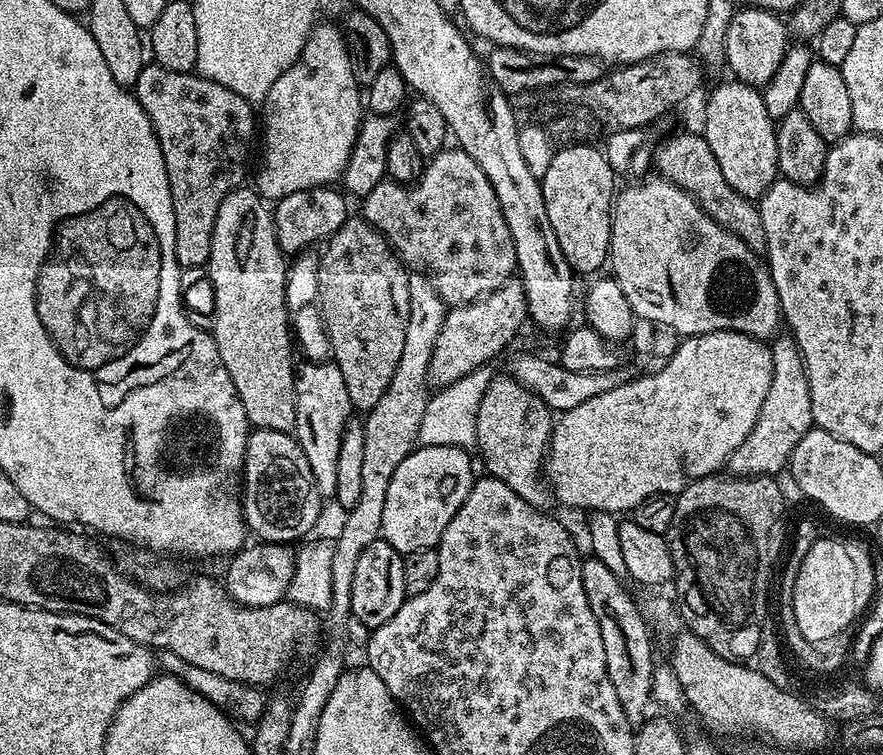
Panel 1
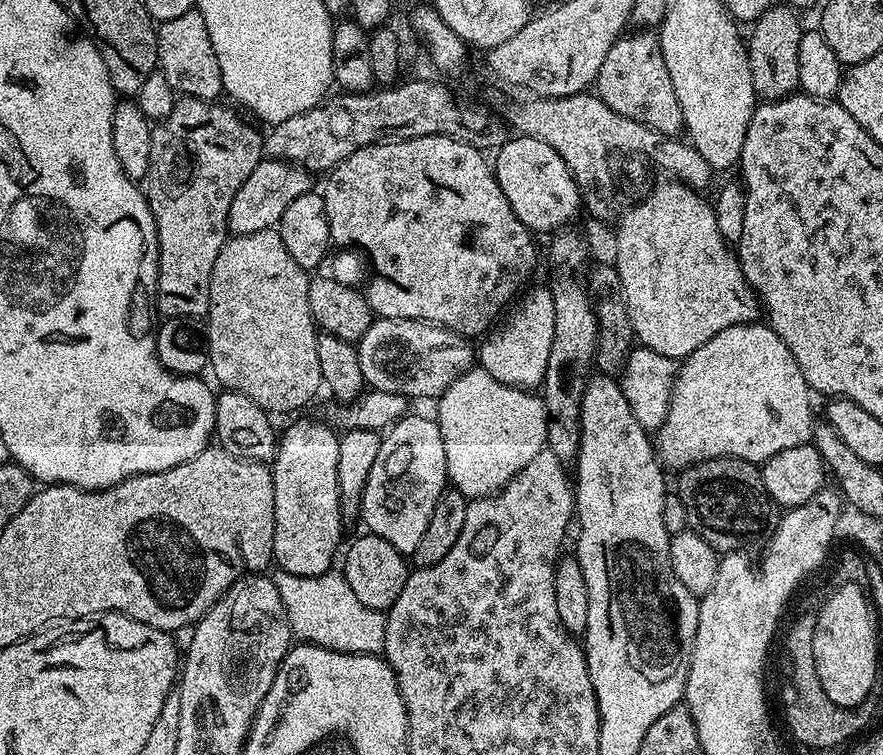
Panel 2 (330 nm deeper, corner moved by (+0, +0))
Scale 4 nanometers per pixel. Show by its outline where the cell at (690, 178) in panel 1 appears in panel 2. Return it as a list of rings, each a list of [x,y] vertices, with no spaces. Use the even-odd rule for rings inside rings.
[[[632,30],[621,35],[614,46],[610,46],[602,70],[598,70],[594,92],[602,102],[606,102],[606,106],[610,106],[610,110],[658,130],[664,136],[675,137],[683,129],[682,106],[678,106],[678,98],[674,95],[670,70],[666,70],[666,58],[662,58],[655,31]]]

